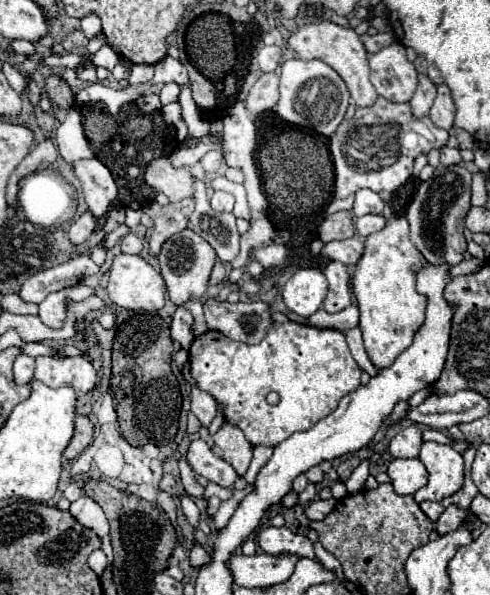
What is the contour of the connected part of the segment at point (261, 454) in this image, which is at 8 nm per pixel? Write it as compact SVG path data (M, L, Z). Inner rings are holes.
M257 445L257 447L253 449L253 459L251 459L251 465L249 465L247 473L245 473L245 481L247 481L249 485L255 481L261 465L265 465L265 461L269 461L269 457L271 457L271 449L269 449L269 447Z

